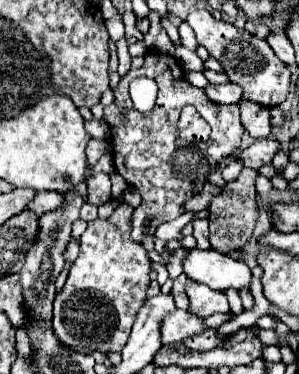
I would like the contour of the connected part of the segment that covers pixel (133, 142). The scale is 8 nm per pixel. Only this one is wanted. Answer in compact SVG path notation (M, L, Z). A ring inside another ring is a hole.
M147 51L145 65L121 77L113 95L115 95L115 101L109 107L105 107L103 119L111 127L109 141L113 145L113 167L143 197L143 203L133 213L133 233L131 233L137 239L137 243L141 243L143 221L147 217L153 217L151 227L149 227L149 233L153 235L157 225L179 217L183 213L185 201L193 195L191 193L193 181L195 179L207 181L209 171L219 161L223 161L229 155L235 155L235 151L241 145L241 135L245 133L245 129L239 119L239 105L213 105L213 101L205 97L203 89L197 89L191 83L187 83L185 73L179 67L175 57L157 53L157 51ZM135 77L151 77L159 85L157 103L147 113L139 113L131 103L129 83ZM187 103L193 105L197 113L211 127L211 135L207 143L203 145L187 145L177 135L177 121L179 121L181 109ZM121 113L123 113L123 119L121 119Z

